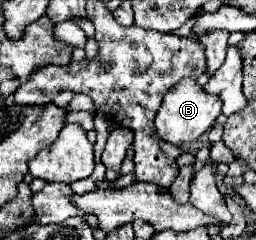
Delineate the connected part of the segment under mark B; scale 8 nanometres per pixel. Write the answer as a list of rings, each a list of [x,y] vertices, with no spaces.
[[[187,79],[187,81],[181,81],[181,85],[173,85],[169,89],[169,93],[165,95],[165,99],[161,103],[161,109],[155,117],[155,129],[157,129],[157,135],[163,141],[181,147],[181,145],[197,141],[207,129],[211,129],[211,125],[215,123],[215,119],[219,115],[221,115],[219,97],[207,95],[197,81]]]

